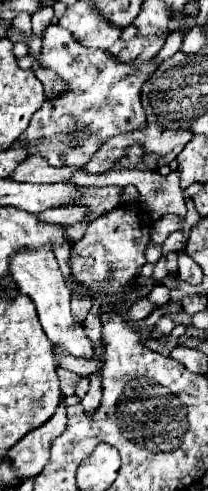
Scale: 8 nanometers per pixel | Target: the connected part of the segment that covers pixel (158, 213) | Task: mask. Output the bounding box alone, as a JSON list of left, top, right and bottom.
[106,170,186,222]

